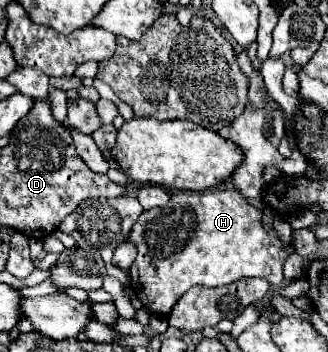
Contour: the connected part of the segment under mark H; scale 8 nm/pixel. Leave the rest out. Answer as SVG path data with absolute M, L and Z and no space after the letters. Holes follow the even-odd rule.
M184 190L170 196L168 204L178 206L142 212L130 232L130 240L138 244L130 286L138 292L150 292L150 298L140 298L146 310L168 316L180 296L196 284L226 286L240 278L264 278L272 286L282 282L284 262L294 254L294 244L284 248L278 234L262 226L262 210L248 204L238 190ZM180 210L188 212L190 224L176 224Z

